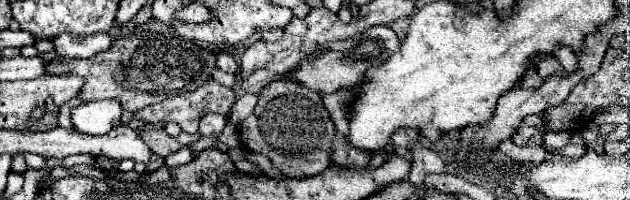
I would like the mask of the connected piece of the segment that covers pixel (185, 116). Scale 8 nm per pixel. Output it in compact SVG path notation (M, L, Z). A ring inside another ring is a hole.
M208 80L204 86L200 86L200 88L194 90L194 92L180 94L180 96L176 96L176 98L168 98L168 100L164 100L164 102L158 102L158 104L154 104L154 106L146 106L144 110L138 110L138 112L134 114L134 118L144 120L144 122L148 122L148 124L162 124L162 126L166 126L168 122L176 122L176 124L182 128L182 132L186 132L186 134L196 134L196 132L198 132L198 120L200 120L202 116L206 116L206 114L210 114L210 112L228 114L234 102L236 102L236 96L234 96L234 90L232 90L232 88L226 88L226 86L222 86L220 82L216 82L216 80Z

